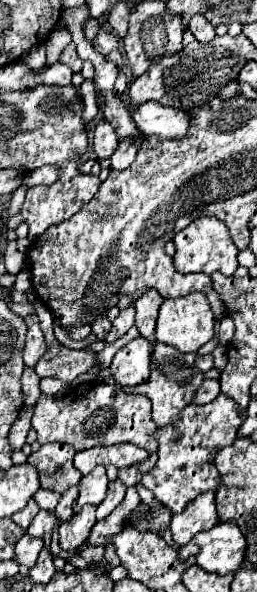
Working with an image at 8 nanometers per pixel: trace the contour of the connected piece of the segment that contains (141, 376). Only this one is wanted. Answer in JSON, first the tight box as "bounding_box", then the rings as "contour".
{"bounding_box":[111,337,153,387],"contour":[[[137,337],[121,347],[111,363],[113,379],[123,387],[135,387],[149,379],[149,363],[151,363],[153,343],[145,341],[145,337]]]}

